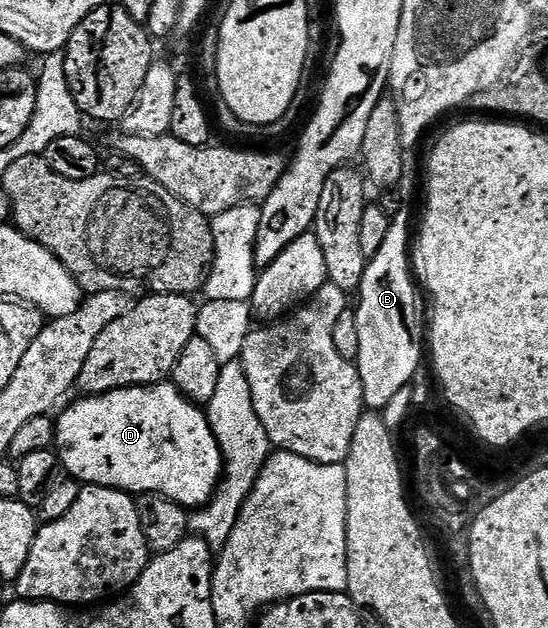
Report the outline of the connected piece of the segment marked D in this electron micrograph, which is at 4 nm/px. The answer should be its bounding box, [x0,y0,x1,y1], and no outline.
[54,383,222,507]

